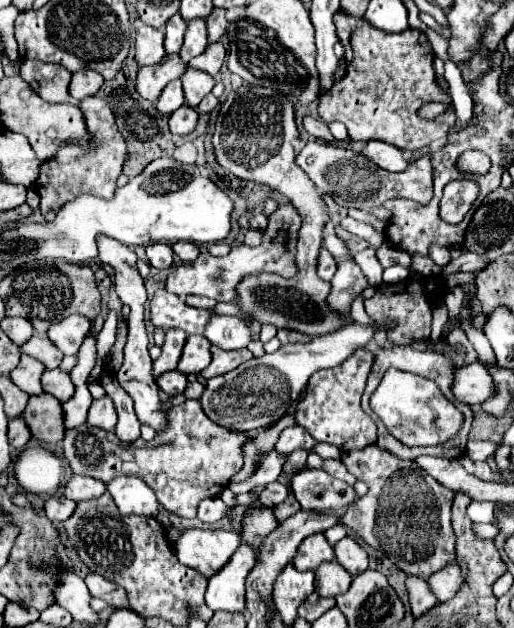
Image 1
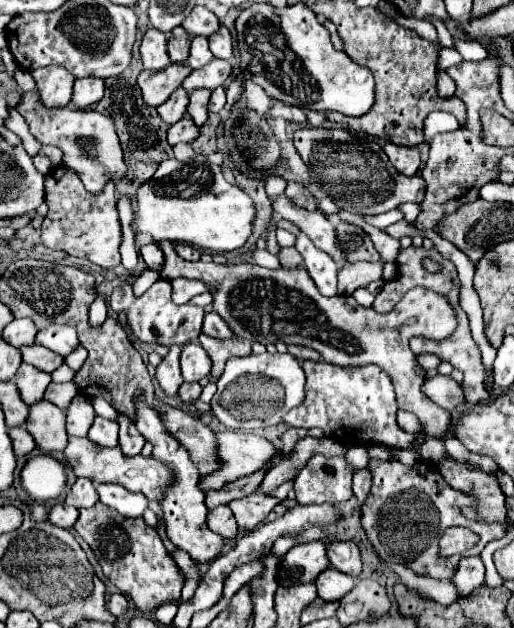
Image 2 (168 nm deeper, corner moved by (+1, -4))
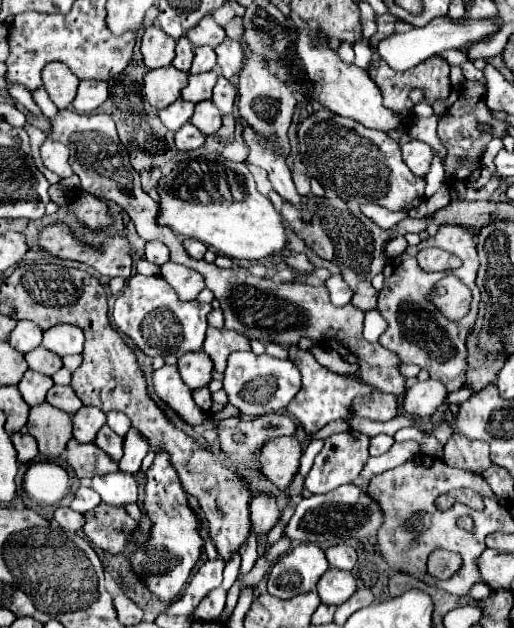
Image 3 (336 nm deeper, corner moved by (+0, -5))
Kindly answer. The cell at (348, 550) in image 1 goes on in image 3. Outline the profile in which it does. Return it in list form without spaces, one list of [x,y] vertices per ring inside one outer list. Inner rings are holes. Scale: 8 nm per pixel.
[[[348,544],[330,546],[326,550],[326,558],[328,558],[330,566],[338,568],[338,570],[352,570],[356,566],[356,550]]]

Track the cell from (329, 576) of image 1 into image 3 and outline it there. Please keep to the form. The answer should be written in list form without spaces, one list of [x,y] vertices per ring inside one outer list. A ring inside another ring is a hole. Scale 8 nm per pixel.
[[[330,568],[318,580],[316,592],[324,604],[340,606],[356,592],[356,578],[350,572]]]

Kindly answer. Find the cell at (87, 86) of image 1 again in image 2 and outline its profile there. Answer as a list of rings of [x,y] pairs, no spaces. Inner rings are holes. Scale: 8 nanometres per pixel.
[[[95,77],[77,79],[73,85],[71,105],[77,109],[85,109],[103,99],[103,89],[105,89],[105,85],[101,79],[95,79]]]

